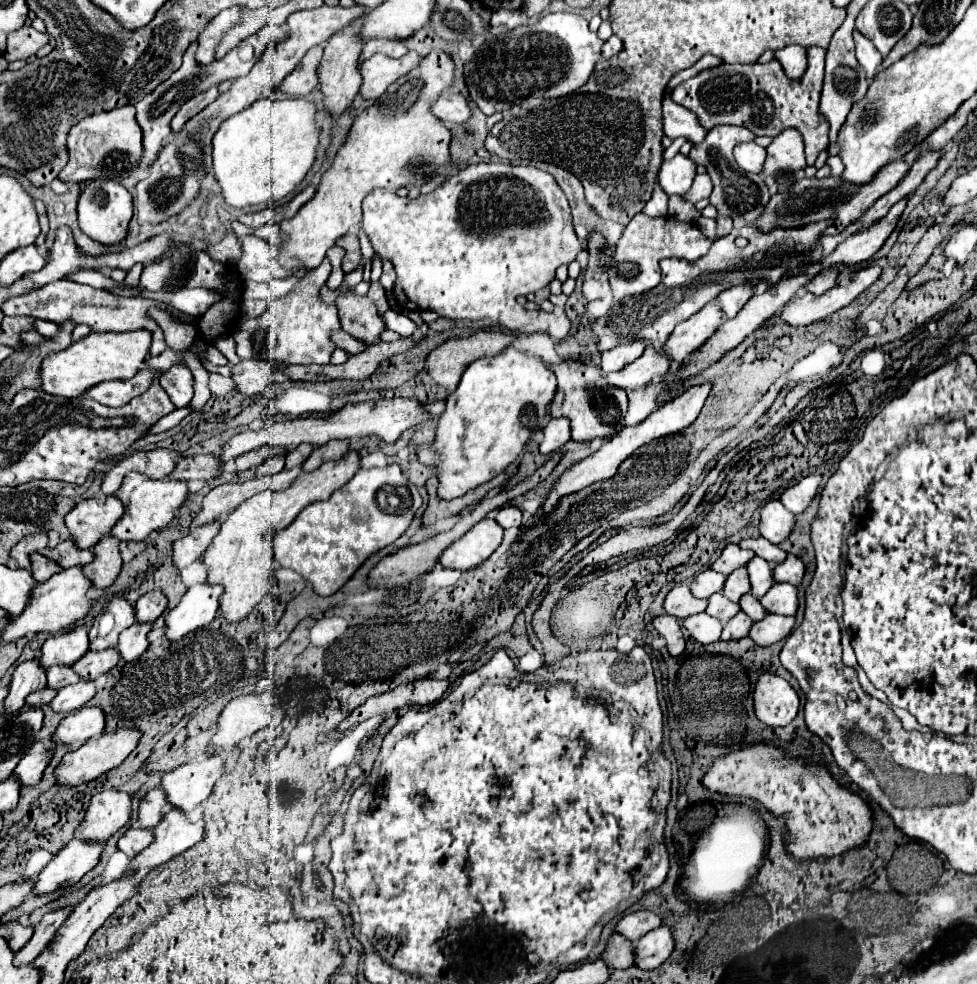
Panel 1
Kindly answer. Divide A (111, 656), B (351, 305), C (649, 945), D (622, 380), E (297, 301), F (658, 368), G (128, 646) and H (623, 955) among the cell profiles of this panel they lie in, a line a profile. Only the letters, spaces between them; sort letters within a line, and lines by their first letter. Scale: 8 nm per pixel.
A
B
C
D F
E
G
H

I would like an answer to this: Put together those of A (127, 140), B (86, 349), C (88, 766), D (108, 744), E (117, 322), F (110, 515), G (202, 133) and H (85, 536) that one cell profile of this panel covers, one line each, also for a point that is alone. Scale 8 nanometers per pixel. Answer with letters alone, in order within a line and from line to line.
A
B
C D
E
F H
G

